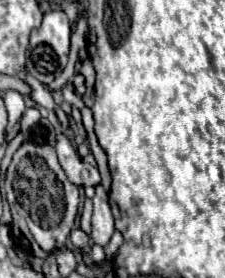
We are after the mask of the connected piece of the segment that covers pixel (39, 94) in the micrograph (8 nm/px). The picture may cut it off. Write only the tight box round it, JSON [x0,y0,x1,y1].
[25,76,55,110]

